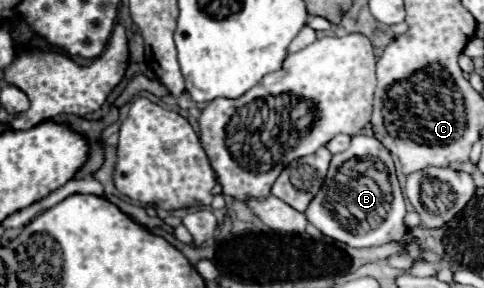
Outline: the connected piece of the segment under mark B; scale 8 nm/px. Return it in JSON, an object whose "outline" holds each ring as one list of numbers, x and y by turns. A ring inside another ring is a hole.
{"outline":[[364,135,352,137,350,147,344,153,338,153,332,157,326,183,306,209,308,221,318,231,322,231,330,239,348,243,350,247,374,247,374,245,384,245,388,241,400,241,402,235,406,233,404,215,406,215,406,205,394,173,390,151,376,137,364,137]]}

